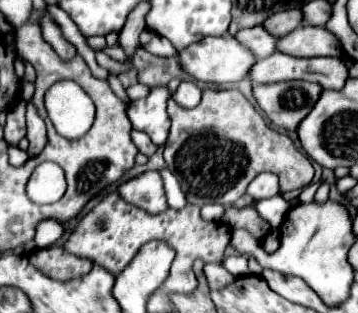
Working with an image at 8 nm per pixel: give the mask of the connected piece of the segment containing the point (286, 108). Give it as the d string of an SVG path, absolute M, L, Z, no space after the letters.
M283 81L253 87L259 107L267 113L269 121L281 129L297 129L317 103L321 91L321 85L309 81Z

